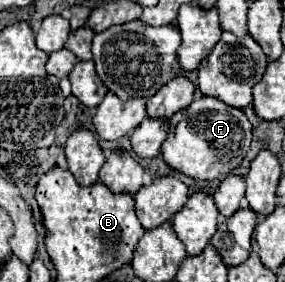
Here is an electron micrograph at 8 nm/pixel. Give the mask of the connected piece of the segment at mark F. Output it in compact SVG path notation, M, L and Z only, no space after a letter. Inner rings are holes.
M202 96L200 100L194 100L186 110L180 110L170 118L170 132L166 142L162 144L162 158L172 170L194 180L224 178L234 170L234 166L242 164L250 148L250 140L252 124L242 110ZM210 166L216 166L214 178L210 178Z

